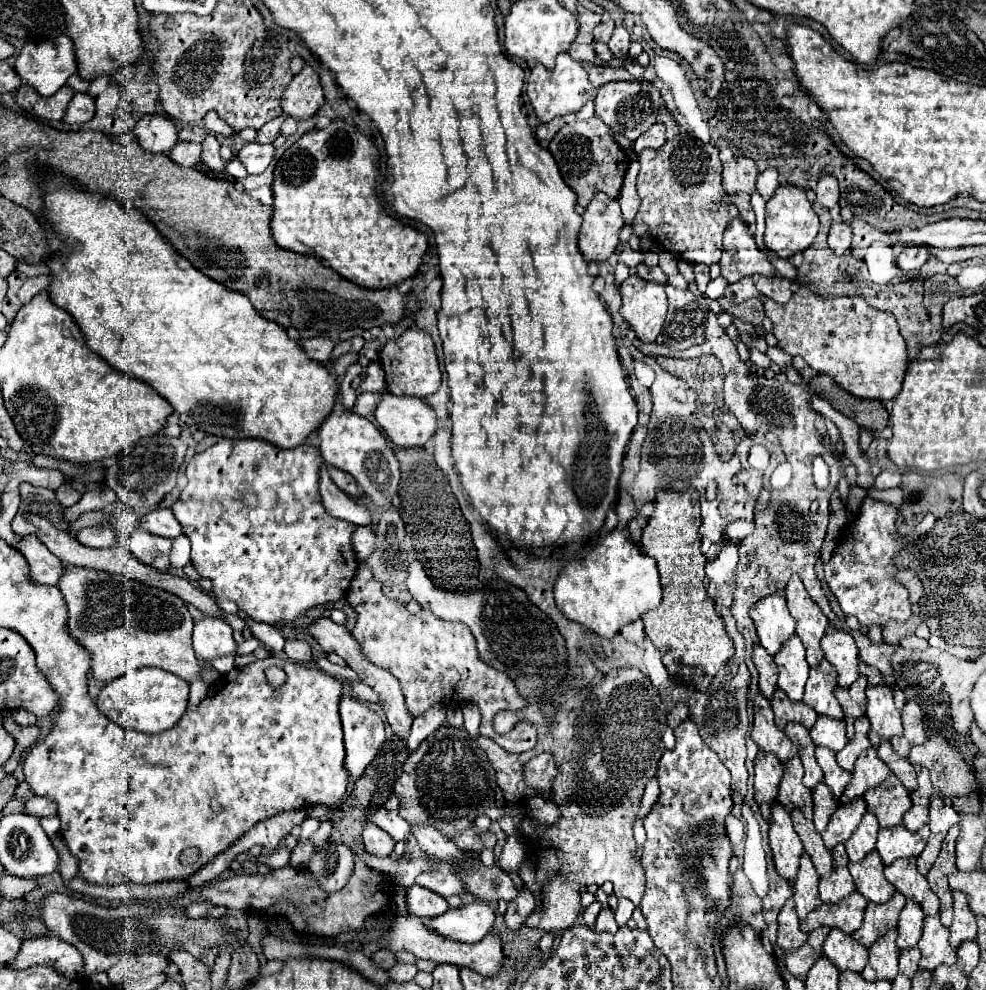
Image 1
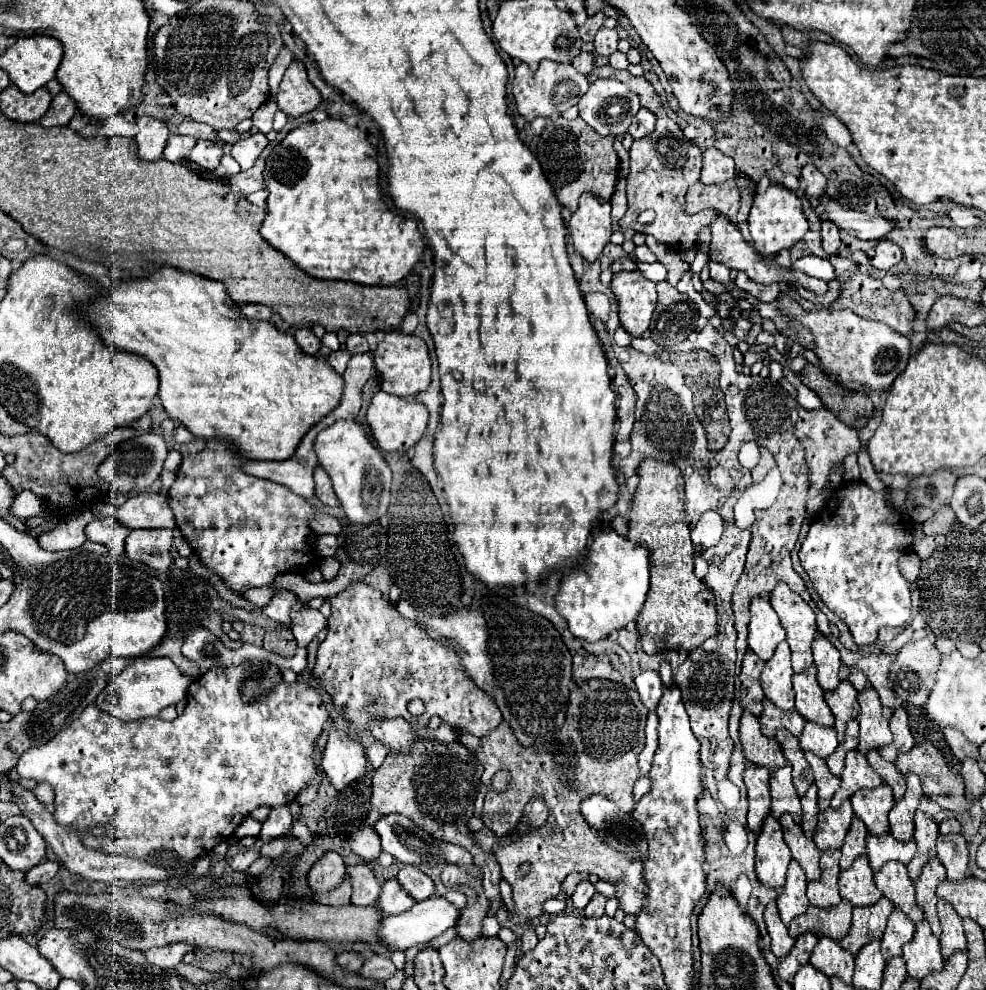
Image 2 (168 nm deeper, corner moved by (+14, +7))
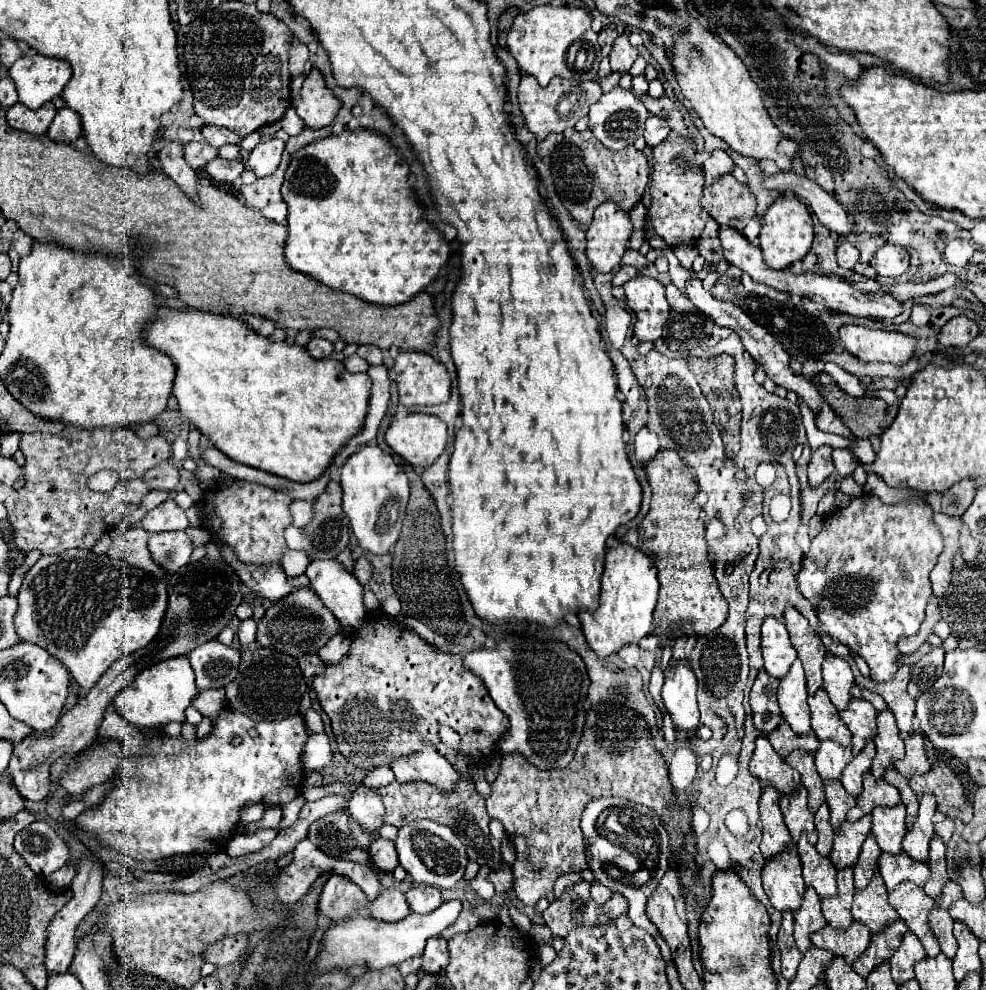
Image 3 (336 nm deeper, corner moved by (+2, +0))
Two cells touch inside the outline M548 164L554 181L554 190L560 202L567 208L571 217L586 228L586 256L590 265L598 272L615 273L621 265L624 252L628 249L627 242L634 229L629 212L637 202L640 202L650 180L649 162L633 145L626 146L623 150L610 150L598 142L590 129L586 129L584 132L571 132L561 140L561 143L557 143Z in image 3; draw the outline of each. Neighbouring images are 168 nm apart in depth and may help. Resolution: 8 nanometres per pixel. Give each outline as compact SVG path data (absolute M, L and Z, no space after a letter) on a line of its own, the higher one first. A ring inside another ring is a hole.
M590 129L565 136L557 143L548 164L556 195L571 217L584 228L590 226L596 208L607 201L629 213L640 202L650 180L650 164L642 152L633 145L623 150L610 150L598 142Z
M610 201L600 204L586 228L586 256L592 268L615 273L628 249L633 229L629 213Z

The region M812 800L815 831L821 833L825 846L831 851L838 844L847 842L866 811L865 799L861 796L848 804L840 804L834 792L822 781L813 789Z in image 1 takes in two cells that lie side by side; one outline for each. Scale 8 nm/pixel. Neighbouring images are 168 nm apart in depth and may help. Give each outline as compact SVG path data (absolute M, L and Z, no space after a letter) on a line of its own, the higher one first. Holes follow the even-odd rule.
M820 781L812 791L813 815L812 822L817 833L823 833L827 827L829 818L835 813L839 801L835 799L834 792L831 792L825 782Z
M861 796L848 804L839 803L835 813L829 818L827 827L821 833L822 840L828 850L832 851L838 844L847 842L847 839L855 831L856 826L861 823L865 811L865 799Z

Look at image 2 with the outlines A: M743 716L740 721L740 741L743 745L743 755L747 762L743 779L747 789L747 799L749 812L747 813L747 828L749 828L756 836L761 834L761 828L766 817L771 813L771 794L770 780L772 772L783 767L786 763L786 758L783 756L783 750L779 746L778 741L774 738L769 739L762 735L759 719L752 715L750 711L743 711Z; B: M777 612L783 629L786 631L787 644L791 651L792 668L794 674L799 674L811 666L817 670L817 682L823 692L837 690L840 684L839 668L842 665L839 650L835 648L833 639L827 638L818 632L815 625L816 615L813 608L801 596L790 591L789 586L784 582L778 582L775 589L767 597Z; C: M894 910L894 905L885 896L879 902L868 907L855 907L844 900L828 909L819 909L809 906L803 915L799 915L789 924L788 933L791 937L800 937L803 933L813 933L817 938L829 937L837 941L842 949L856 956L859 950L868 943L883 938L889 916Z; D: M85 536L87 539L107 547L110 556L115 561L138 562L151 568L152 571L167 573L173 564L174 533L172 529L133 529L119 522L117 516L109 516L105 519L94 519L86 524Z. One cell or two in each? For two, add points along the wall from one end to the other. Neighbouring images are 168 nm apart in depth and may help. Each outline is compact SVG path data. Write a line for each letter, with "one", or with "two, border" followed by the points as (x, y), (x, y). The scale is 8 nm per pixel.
A: two, border (747, 764), (752, 763), (764, 766), (772, 771)
B: two, border (818, 632), (811, 643), (811, 656), (814, 665)
C: two, border (853, 906), (851, 909), (850, 927), (838, 942)
D: two, border (130, 530), (124, 541), (124, 551), (127, 560)

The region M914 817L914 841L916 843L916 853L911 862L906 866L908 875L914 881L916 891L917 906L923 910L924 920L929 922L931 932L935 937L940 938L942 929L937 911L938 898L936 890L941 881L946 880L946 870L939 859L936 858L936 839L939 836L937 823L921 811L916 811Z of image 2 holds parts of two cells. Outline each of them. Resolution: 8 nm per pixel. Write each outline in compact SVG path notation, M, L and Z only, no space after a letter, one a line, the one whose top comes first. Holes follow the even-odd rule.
M916 811L914 817L914 841L916 853L906 866L912 881L916 881L922 873L923 866L929 860L936 858L936 839L939 836L937 823L921 811Z
M933 858L925 863L922 873L914 882L917 906L923 910L924 920L929 922L931 932L940 938L942 929L937 911L936 890L941 881L946 880L946 870L939 859Z

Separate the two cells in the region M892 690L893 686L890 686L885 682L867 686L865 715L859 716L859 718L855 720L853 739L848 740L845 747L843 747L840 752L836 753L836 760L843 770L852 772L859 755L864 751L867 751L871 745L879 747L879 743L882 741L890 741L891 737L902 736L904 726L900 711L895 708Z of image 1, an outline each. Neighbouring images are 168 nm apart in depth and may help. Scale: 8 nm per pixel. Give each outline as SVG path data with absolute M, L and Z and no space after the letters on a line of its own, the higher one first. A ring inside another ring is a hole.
M885 682L868 685L866 688L865 716L870 723L868 737L875 747L879 747L882 741L890 741L891 737L902 736L904 731L900 711L895 708L892 690L893 686Z
M865 715L859 716L854 723L853 739L848 740L845 747L836 753L836 760L843 770L852 772L859 755L871 747L871 741L868 737L869 730L868 718Z

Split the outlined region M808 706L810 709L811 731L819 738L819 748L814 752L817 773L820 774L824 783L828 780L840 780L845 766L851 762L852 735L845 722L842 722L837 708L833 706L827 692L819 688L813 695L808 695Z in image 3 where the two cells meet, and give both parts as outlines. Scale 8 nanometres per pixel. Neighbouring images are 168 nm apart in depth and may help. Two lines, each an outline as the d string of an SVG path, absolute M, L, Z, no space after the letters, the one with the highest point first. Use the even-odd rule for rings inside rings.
M819 688L813 695L808 695L811 731L819 741L834 740L841 746L852 747L852 735L845 722L842 722L837 708L833 706L827 692Z
M821 740L814 752L816 770L824 783L840 780L845 766L852 758L852 747L841 746L834 740Z

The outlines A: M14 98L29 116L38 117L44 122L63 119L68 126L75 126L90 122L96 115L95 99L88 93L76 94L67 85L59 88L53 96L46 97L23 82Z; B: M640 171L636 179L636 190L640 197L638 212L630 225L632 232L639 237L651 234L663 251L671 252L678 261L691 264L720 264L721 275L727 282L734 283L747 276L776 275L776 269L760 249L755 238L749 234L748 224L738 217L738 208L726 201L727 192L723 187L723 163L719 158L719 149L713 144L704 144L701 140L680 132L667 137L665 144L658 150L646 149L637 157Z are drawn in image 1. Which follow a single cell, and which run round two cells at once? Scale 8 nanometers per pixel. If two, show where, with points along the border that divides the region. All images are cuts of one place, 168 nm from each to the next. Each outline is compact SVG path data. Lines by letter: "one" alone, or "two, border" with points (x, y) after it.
A: two, border (75, 93), (68, 102), (63, 118)
B: two, border (737, 217), (724, 228), (721, 236), (721, 254), (718, 263)

